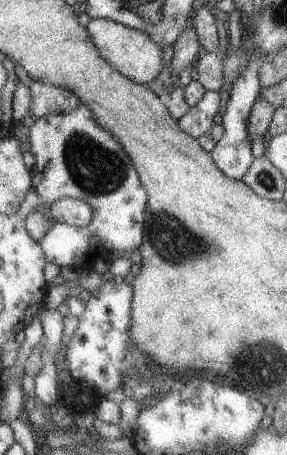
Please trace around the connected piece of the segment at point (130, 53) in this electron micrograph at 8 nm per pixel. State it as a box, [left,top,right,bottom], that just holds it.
[87,18,162,87]

